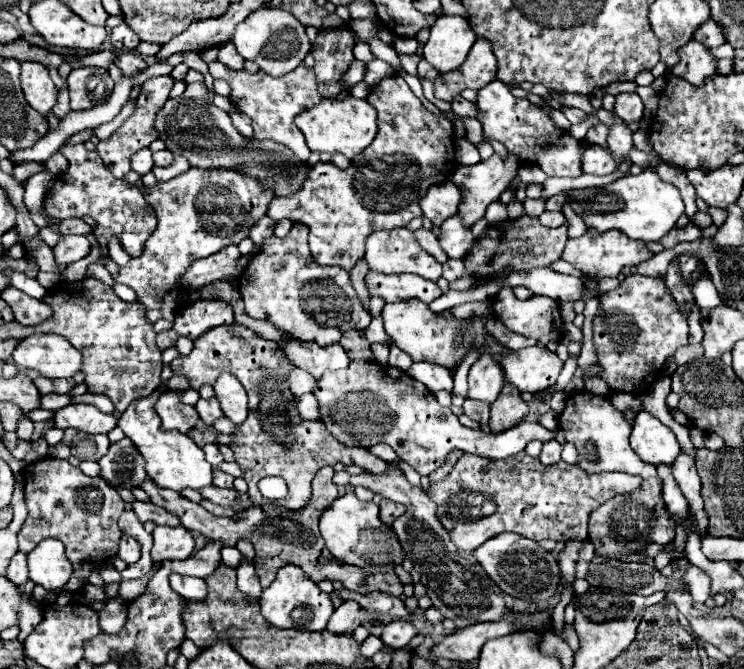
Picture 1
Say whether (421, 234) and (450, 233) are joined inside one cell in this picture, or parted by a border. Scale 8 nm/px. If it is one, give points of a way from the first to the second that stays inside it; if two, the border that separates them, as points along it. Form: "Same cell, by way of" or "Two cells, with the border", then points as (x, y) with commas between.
Two cells, with the border (438, 237), (439, 246), (441, 246), (443, 252), (447, 254), (449, 259)

